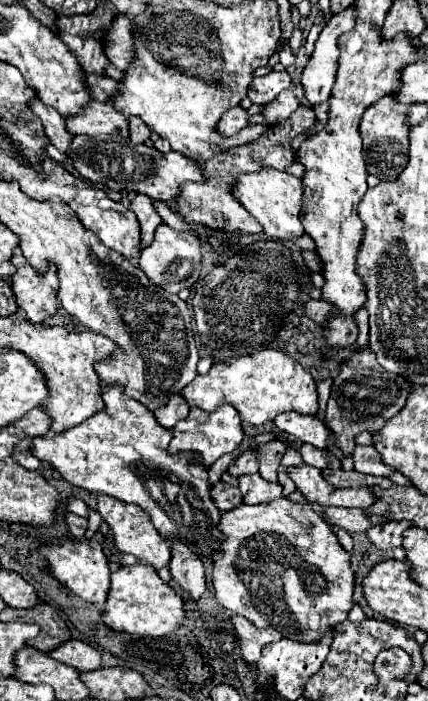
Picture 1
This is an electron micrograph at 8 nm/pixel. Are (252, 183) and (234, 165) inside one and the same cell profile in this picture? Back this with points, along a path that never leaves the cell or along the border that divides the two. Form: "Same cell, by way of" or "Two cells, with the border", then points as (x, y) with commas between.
Two cells, with the border (264, 234), (263, 227), (249, 214), (249, 211), (233, 194), (233, 186), (240, 175), (259, 172), (263, 168), (273, 167), (277, 170), (285, 171)

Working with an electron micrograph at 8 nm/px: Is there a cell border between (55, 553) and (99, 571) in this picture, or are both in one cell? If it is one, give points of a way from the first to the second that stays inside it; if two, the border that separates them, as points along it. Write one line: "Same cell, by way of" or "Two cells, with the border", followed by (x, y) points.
Same cell, by way of (61, 564)

